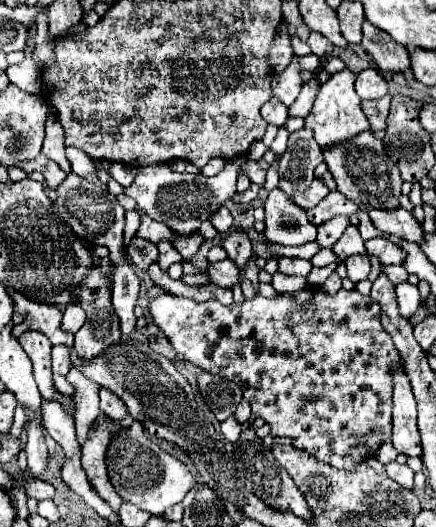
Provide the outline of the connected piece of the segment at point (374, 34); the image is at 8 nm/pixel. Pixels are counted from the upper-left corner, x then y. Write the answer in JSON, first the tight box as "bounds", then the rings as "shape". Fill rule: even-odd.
{"bounds":[361,20,409,72],"shape":[[[365,20],[361,46],[369,52],[381,72],[405,72],[409,68],[409,52],[403,44],[397,44],[389,34]]]}

